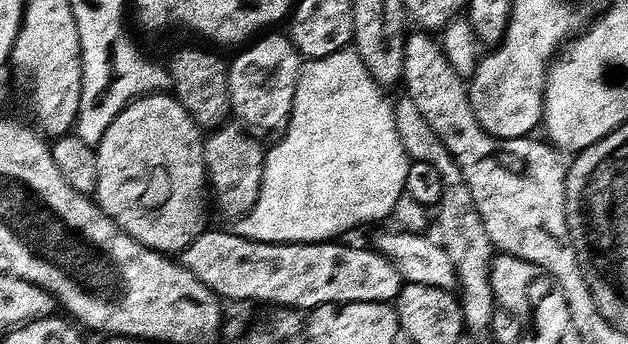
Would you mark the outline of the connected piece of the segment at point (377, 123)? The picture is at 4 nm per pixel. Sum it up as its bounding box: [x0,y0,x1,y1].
[235,46,410,244]

